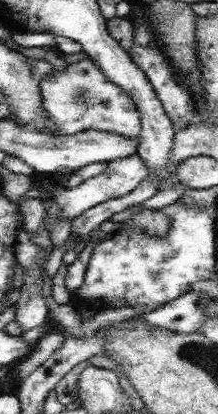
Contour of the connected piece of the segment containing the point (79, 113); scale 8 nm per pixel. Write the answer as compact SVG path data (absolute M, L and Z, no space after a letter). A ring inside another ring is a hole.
M90 58L68 65L62 72L54 71L54 78L40 82L45 109L57 125L60 135L74 135L85 129L113 131L138 137L141 129L140 113L135 102L121 88L103 77Z

